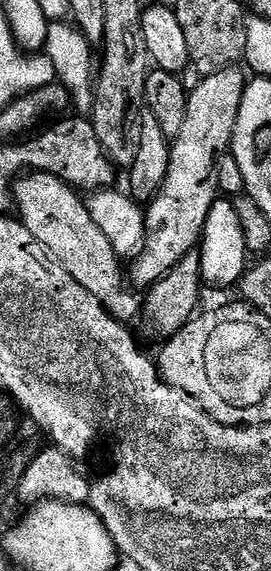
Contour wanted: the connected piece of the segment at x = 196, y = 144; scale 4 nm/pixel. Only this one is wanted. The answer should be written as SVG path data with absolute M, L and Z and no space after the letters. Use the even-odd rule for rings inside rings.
M235 65L222 72L205 74L199 79L196 90L194 86L189 93L186 121L182 123L182 132L170 146L170 168L166 180L158 196L146 206L148 234L140 257L130 266L130 278L137 287L152 287L201 245L210 208L220 194L216 162L223 154L229 153L234 124L238 124L238 108L242 108L246 77L245 71L240 69Z

